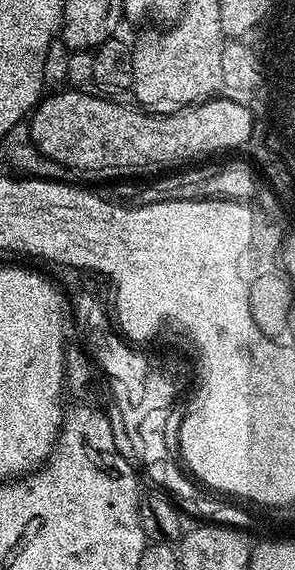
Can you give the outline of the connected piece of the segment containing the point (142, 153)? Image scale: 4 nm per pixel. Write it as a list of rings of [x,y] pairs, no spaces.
[[[63,90],[54,91],[54,92],[57,92],[54,94],[54,96],[46,95],[44,97],[44,99],[42,99],[40,101],[40,103],[38,103],[37,107],[33,109],[33,111],[31,113],[30,120],[29,120],[29,123],[31,122],[31,136],[30,136],[31,142],[34,145],[36,145],[36,147],[38,148],[38,151],[41,152],[41,154],[43,156],[45,156],[46,159],[50,159],[54,163],[60,164],[62,167],[68,168],[68,166],[69,166],[71,168],[75,168],[75,169],[81,170],[83,172],[105,172],[107,170],[115,170],[116,174],[119,175],[119,176],[117,176],[119,178],[131,178],[131,177],[127,177],[127,176],[141,176],[144,174],[144,172],[157,172],[160,170],[160,168],[167,168],[167,169],[163,169],[163,170],[173,170],[173,169],[177,168],[177,167],[175,167],[176,164],[183,164],[182,166],[185,166],[185,165],[189,164],[189,163],[187,163],[188,160],[197,160],[200,158],[200,156],[213,156],[216,154],[216,152],[229,152],[232,150],[232,148],[237,148],[237,147],[240,149],[247,142],[247,138],[249,136],[249,131],[250,131],[251,118],[254,115],[252,113],[250,107],[245,107],[243,105],[239,105],[239,104],[237,104],[237,102],[233,102],[233,101],[228,100],[226,98],[214,98],[212,100],[202,100],[201,103],[190,104],[178,112],[167,113],[165,115],[154,115],[153,113],[146,111],[146,110],[142,110],[140,107],[137,107],[137,106],[132,106],[133,108],[128,108],[128,106],[125,104],[116,104],[116,102],[113,100],[104,100],[104,98],[101,96],[92,96],[92,94],[89,93],[89,90],[69,90],[69,91],[73,91],[73,92],[59,92],[59,91],[63,91]]]

